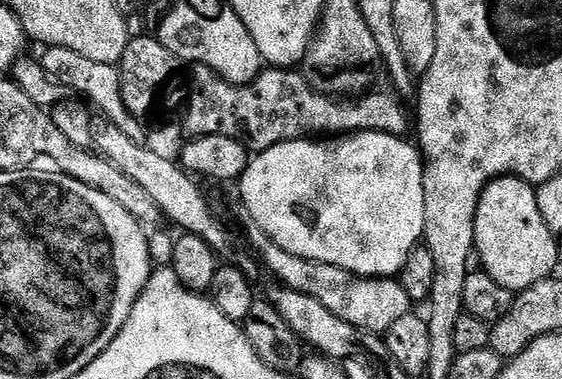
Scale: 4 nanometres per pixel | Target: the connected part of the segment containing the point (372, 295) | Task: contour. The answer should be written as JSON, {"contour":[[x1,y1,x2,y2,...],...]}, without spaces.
{"contour":[[248,223,247,236,253,247,259,251,261,259,267,263,267,268,284,284,284,289,297,294,309,294,309,298,317,298,325,310,337,314,349,326,359,328,362,332,385,334,397,318,405,318,413,308,413,301,409,294,399,285,395,278,372,278,369,276,355,276,340,268,334,268,321,262,313,262,305,258,297,258,274,244,257,225]]}

